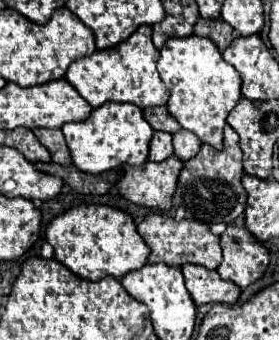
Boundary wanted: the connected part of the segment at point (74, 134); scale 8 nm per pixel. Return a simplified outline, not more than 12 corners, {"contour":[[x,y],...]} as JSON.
{"contour":[[107,102],[61,130],[73,164],[101,174],[147,160],[153,128]]}

